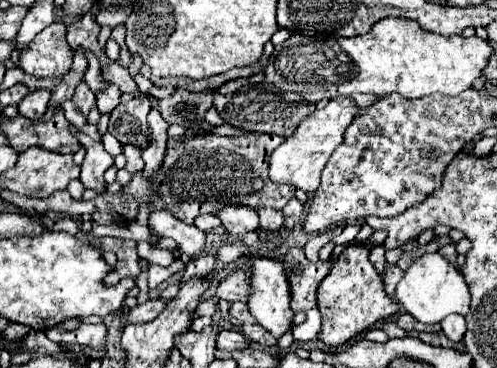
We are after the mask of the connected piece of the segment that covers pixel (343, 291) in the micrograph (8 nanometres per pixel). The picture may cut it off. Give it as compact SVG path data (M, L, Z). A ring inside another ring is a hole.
M360 245L346 247L338 257L338 263L334 263L334 267L330 269L330 277L326 277L318 287L318 311L322 317L318 339L332 349L342 347L358 333L370 329L374 323L388 319L398 311L398 305L388 299L382 277L370 263L368 253L370 251Z

